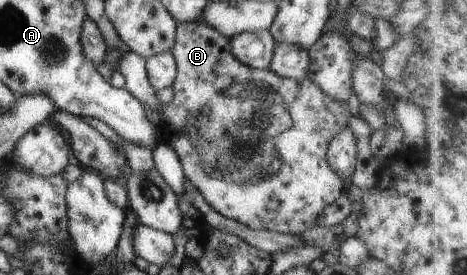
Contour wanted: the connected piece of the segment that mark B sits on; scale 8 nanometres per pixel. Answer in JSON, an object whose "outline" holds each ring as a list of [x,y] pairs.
{"outline":[[[202,22],[179,24],[170,53],[176,62],[176,77],[172,82],[173,97],[169,103],[161,104],[158,111],[160,120],[155,125],[157,141],[169,146],[183,169],[184,179],[203,197],[204,203],[222,217],[245,225],[252,231],[267,231],[283,234],[300,234],[316,226],[321,211],[328,207],[344,190],[342,181],[329,168],[326,161],[326,148],[332,136],[346,125],[348,112],[346,103],[333,102],[313,86],[306,77],[301,80],[278,77],[270,70],[257,70],[242,65],[230,51],[230,39]]]}

